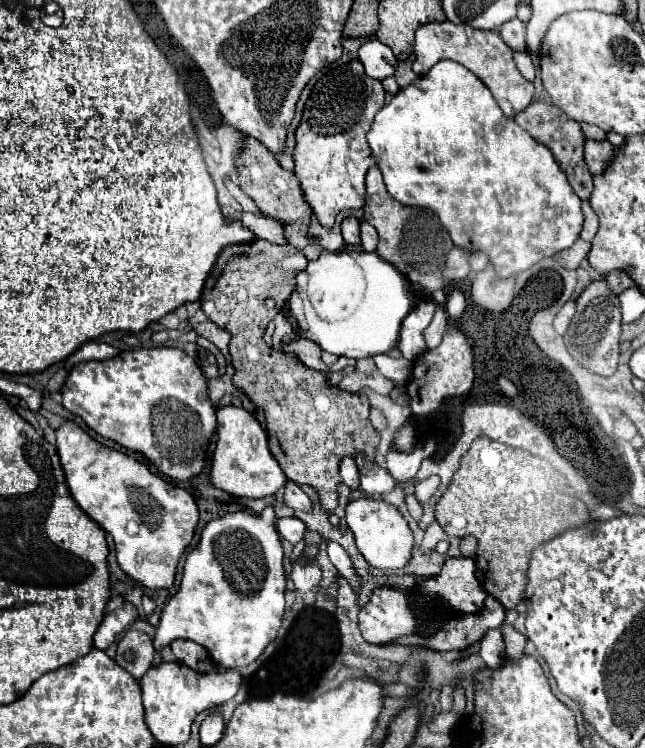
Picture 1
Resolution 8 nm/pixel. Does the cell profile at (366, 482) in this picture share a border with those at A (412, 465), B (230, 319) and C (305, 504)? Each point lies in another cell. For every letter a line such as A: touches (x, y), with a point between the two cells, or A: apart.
A: touches (390, 474)
B: touches (365, 458)
C: apart

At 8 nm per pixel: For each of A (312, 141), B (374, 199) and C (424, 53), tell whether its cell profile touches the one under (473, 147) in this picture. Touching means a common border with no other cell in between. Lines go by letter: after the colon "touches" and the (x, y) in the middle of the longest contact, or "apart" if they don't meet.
A: touches (367, 133)
B: touches (415, 206)
C: touches (475, 76)

